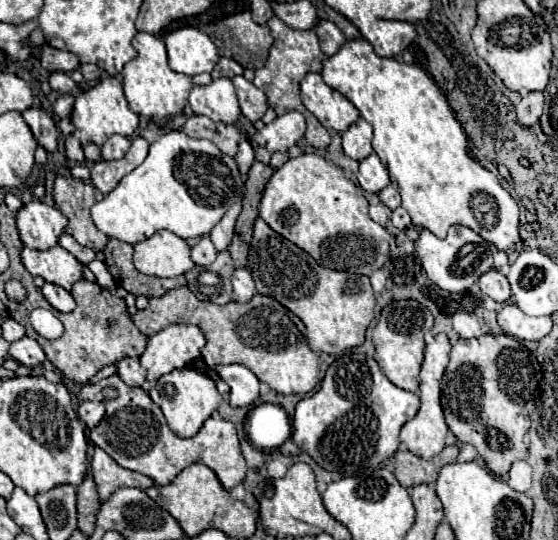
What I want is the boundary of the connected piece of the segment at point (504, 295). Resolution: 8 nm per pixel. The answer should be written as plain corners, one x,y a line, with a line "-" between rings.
490,269
488,273
484,273
480,277
480,289
484,295
492,297
494,301
498,303
506,303
510,299
510,283
508,279
496,271
496,269

